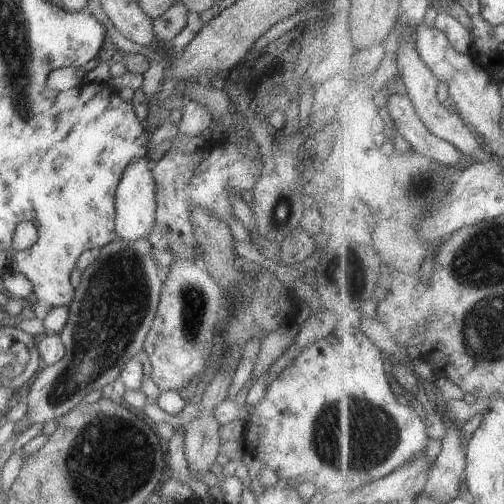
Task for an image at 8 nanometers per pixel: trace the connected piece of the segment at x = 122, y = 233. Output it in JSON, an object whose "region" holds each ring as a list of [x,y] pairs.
{"region":[[[149,157],[132,160],[120,178],[115,192],[115,228],[117,236],[134,242],[147,238],[156,222],[157,198],[152,160]]]}

